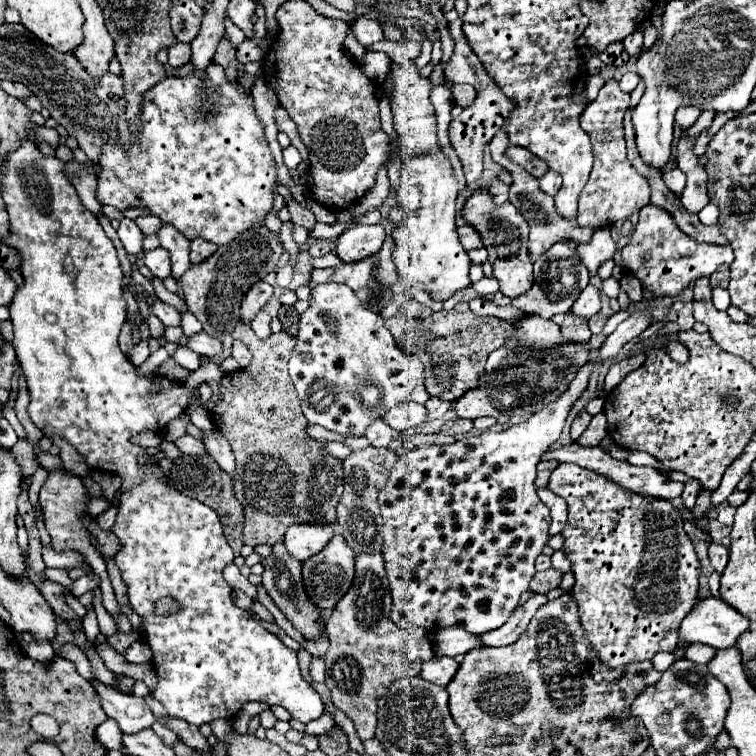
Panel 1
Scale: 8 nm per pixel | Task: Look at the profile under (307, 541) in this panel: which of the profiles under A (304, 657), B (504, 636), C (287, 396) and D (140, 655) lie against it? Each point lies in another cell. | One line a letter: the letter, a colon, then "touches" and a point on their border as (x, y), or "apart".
A: apart
B: apart
C: touches (306, 522)
D: apart

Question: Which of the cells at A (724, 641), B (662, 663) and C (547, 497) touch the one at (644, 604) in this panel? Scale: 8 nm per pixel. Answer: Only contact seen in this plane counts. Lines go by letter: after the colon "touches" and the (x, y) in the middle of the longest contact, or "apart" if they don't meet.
A: touches (682, 621)
B: touches (662, 652)
C: touches (566, 505)

